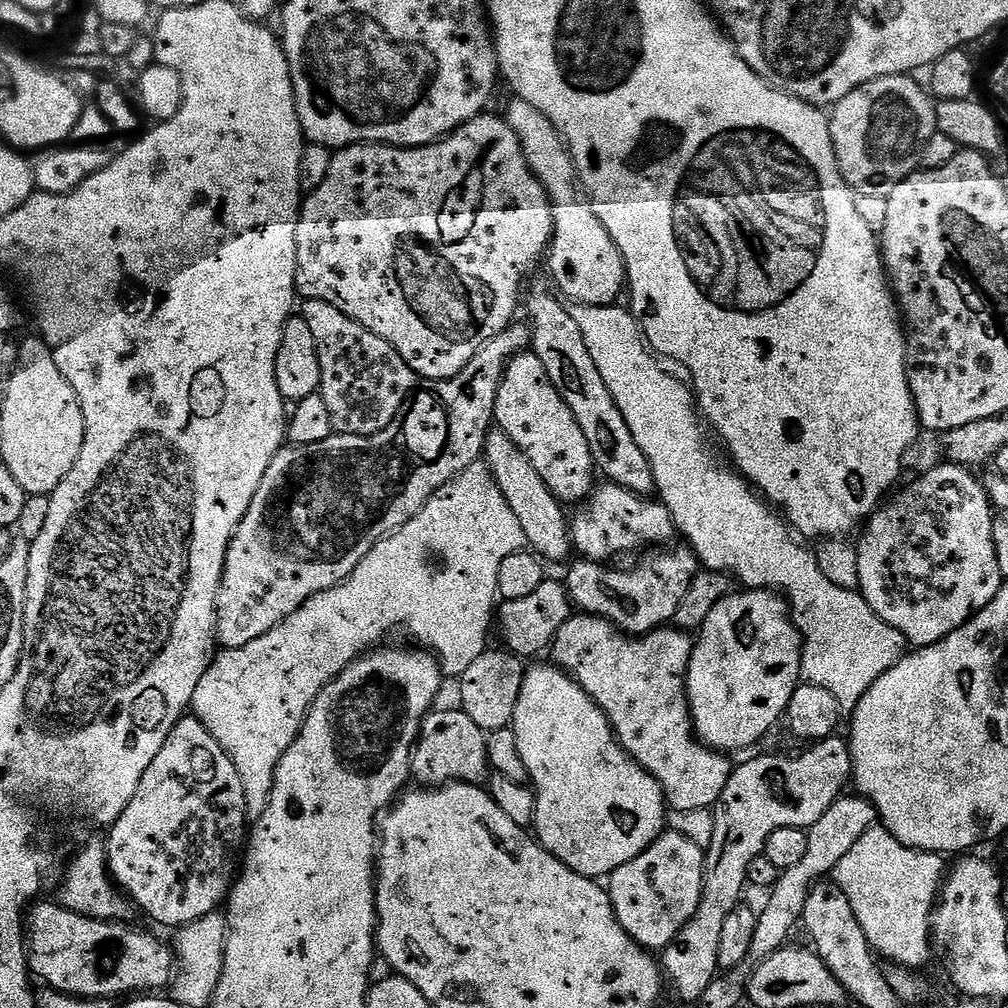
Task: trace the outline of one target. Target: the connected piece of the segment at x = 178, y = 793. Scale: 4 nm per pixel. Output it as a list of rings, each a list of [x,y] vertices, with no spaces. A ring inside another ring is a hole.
[[[185,714],[158,750],[158,758],[150,762],[150,770],[142,774],[130,806],[111,825],[112,833],[106,839],[108,871],[115,877],[117,888],[154,923],[165,924],[169,930],[181,928],[206,918],[227,901],[242,864],[248,823],[246,790],[242,790],[234,762],[195,714]]]

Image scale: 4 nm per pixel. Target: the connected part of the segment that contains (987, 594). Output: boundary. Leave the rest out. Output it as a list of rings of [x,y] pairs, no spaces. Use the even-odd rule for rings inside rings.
[[[943,463],[885,499],[868,517],[862,528],[864,537],[855,545],[860,595],[882,622],[894,626],[894,630],[901,632],[905,641],[916,648],[936,644],[954,634],[954,630],[961,628],[994,599],[1002,583],[998,558],[994,554],[994,509],[988,491],[973,469]]]

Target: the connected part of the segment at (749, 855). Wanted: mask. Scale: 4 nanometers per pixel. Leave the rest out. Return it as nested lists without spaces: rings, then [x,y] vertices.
[[[839,735],[829,736],[826,740],[815,741],[805,752],[800,752],[797,756],[756,756],[753,760],[748,760],[745,764],[737,763],[732,770],[731,778],[726,782],[726,790],[722,790],[720,800],[714,809],[716,817],[714,818],[714,838],[710,838],[710,846],[704,853],[704,881],[702,882],[702,898],[698,902],[698,910],[694,910],[694,918],[690,918],[690,922],[686,922],[686,926],[682,926],[680,933],[672,939],[671,944],[662,952],[662,972],[666,977],[667,983],[670,985],[670,992],[673,992],[680,1000],[694,1005],[703,998],[703,992],[710,986],[712,980],[718,976],[719,964],[719,947],[721,945],[721,931],[724,929],[726,918],[730,918],[730,914],[734,909],[741,907],[742,900],[740,895],[743,894],[744,888],[748,884],[748,871],[750,870],[750,862],[754,862],[754,858],[764,855],[764,847],[766,846],[766,838],[770,838],[770,834],[774,834],[774,830],[782,830],[783,828],[803,828],[810,829],[830,806],[840,797],[845,795],[846,789],[849,787],[852,777],[852,750],[847,739],[840,740]]]

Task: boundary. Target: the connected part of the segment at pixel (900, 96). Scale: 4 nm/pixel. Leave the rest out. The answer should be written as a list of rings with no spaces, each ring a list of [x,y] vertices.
[[[911,75],[883,76],[858,86],[858,90],[846,94],[846,98],[838,101],[831,109],[830,123],[836,161],[852,191],[888,197],[894,186],[898,186],[907,176],[917,171],[922,146],[926,146],[926,138],[937,131],[936,104],[925,85],[923,88]]]

